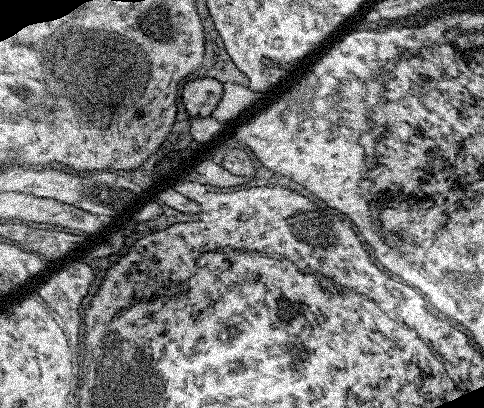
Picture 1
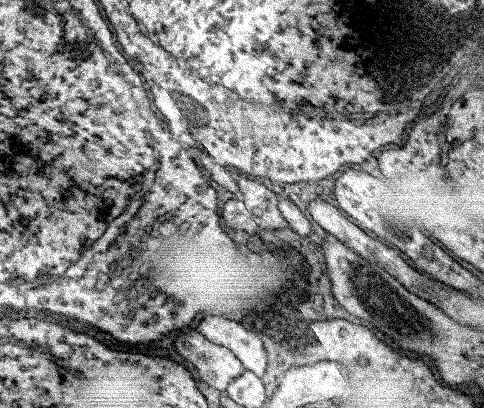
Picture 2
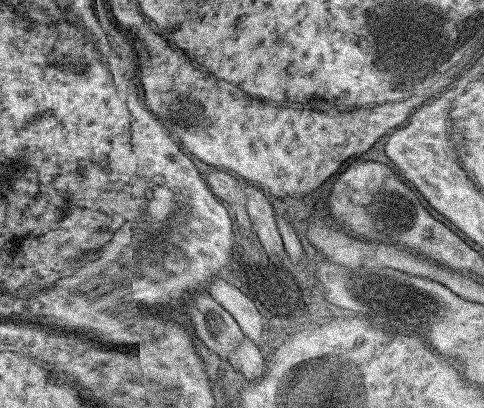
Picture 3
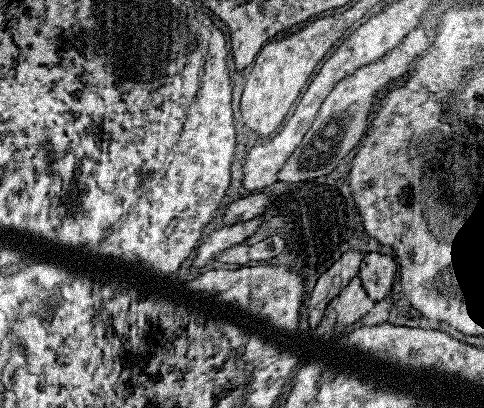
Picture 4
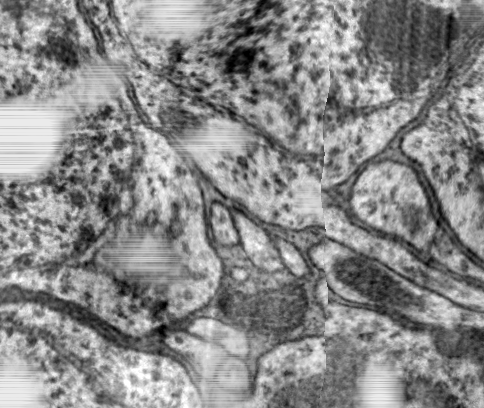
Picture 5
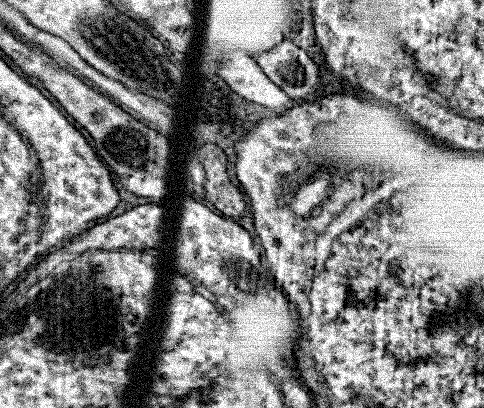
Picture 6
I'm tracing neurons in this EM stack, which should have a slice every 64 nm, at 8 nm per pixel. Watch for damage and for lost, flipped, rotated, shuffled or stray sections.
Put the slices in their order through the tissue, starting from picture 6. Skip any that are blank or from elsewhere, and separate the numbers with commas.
6, 3, 2, 5, 1, 4

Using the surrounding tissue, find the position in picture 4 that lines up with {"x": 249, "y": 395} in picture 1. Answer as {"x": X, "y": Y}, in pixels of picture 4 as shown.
{"x": 44, "y": 107}

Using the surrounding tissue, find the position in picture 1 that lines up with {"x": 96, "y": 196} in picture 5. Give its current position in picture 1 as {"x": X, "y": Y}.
{"x": 398, "y": 139}

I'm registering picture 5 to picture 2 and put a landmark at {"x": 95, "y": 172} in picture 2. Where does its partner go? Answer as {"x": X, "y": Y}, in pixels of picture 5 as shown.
{"x": 97, "y": 172}

